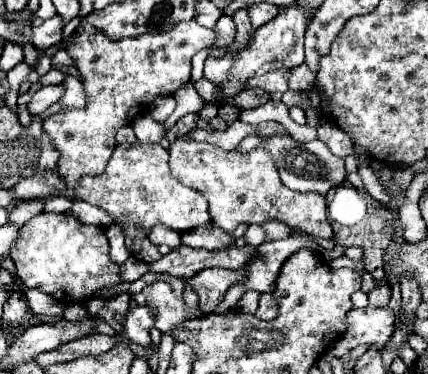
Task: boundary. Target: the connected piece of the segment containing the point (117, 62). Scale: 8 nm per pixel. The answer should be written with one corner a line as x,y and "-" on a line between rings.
196,20
180,22
170,32
140,34
136,38
110,40
94,28
82,28
76,36
68,54
76,60
76,68
84,76
88,104
82,110
70,108
44,120
44,130
60,152
58,168
66,182
78,180
84,174
100,174
116,148
114,136
118,128
132,124
136,116
150,110
156,96
174,94
186,84
190,80
192,56
216,42
214,30
198,26

